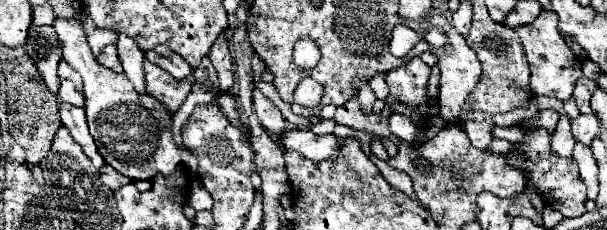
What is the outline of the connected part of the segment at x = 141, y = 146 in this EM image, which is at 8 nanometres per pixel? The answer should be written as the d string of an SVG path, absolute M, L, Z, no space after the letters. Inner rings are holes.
M55 18L53 28L63 44L63 60L83 78L89 132L105 162L131 180L151 180L159 172L169 174L179 164L185 164L185 168L189 168L189 172L195 174L195 154L191 154L185 146L177 146L173 142L173 114L169 114L163 108L163 104L159 104L159 100L155 100L153 96L139 96L123 74L115 74L109 68L103 68L103 64L95 62L81 28L81 18Z

